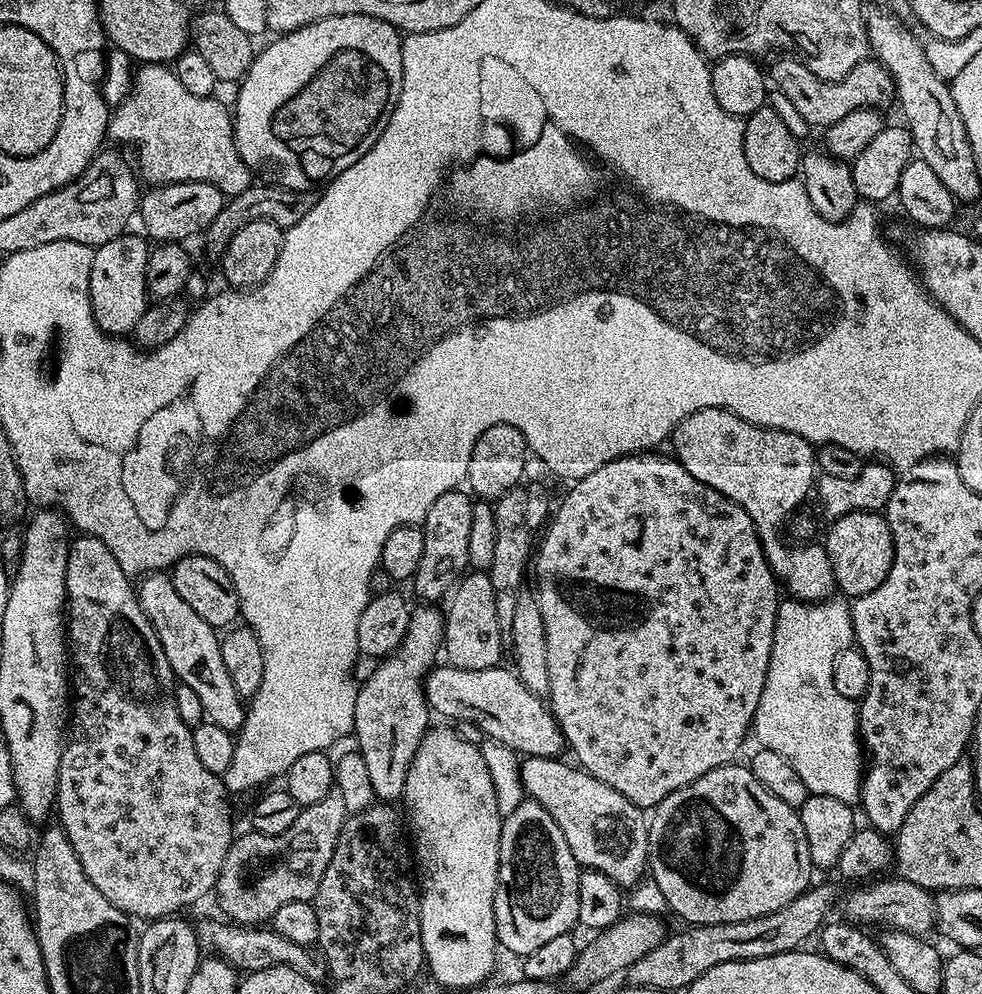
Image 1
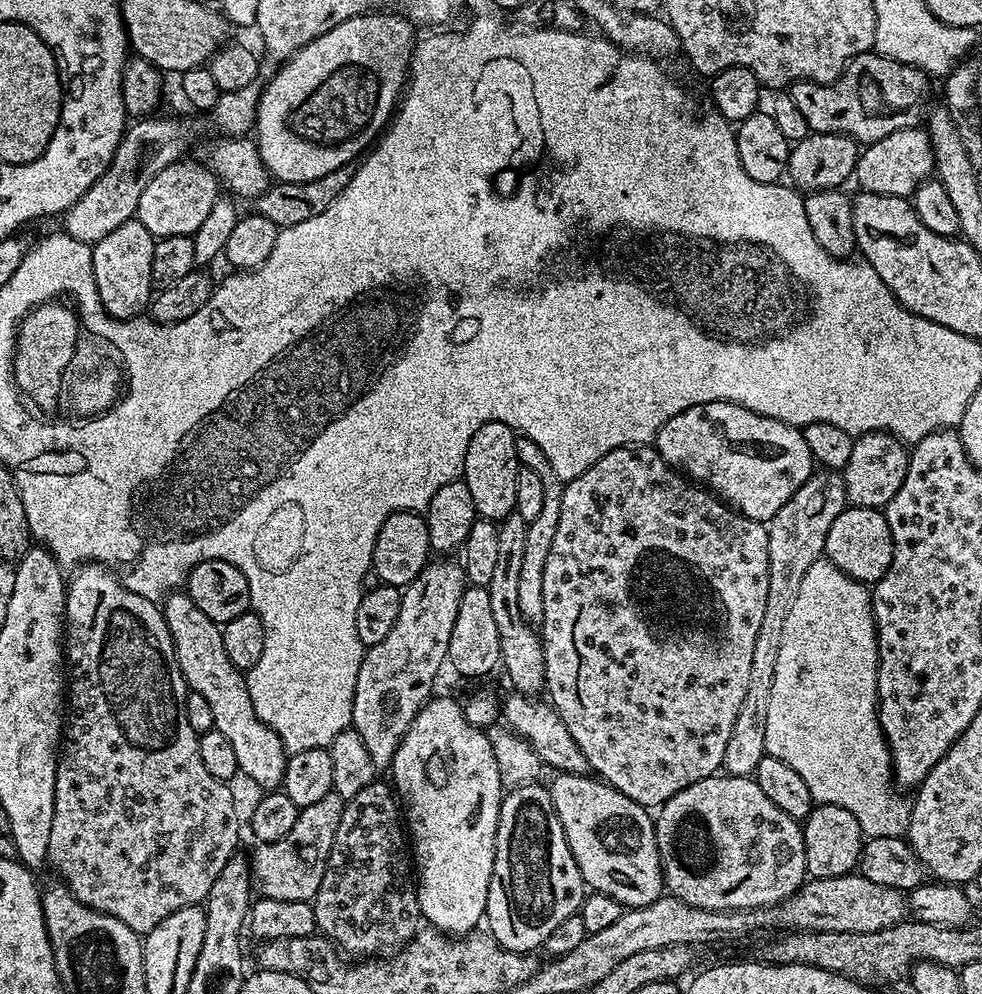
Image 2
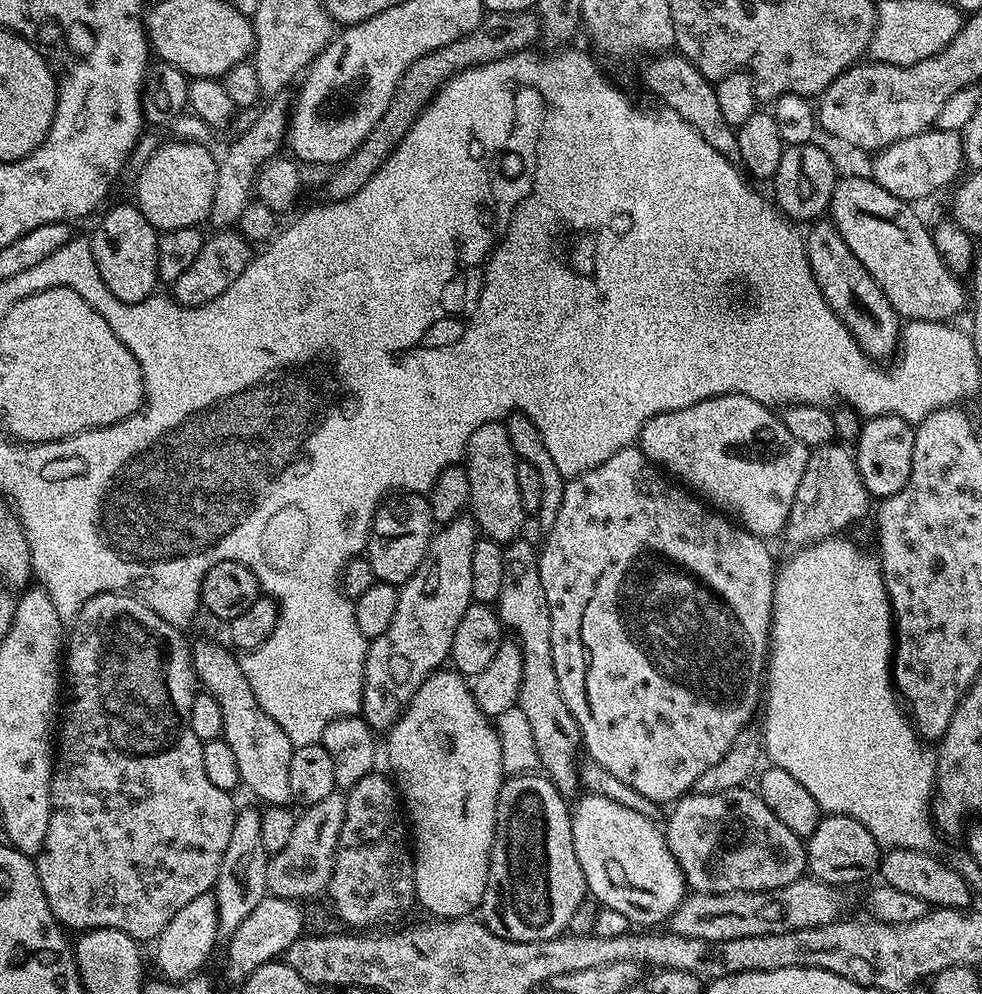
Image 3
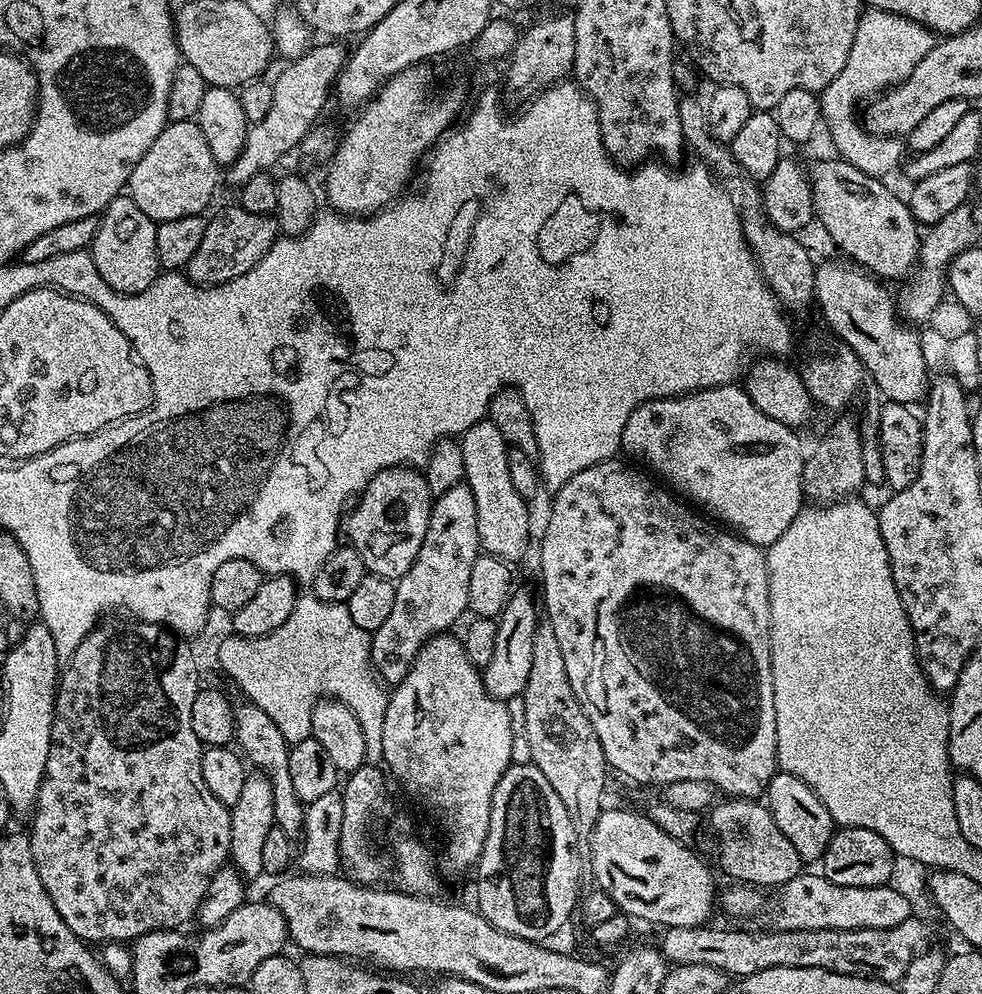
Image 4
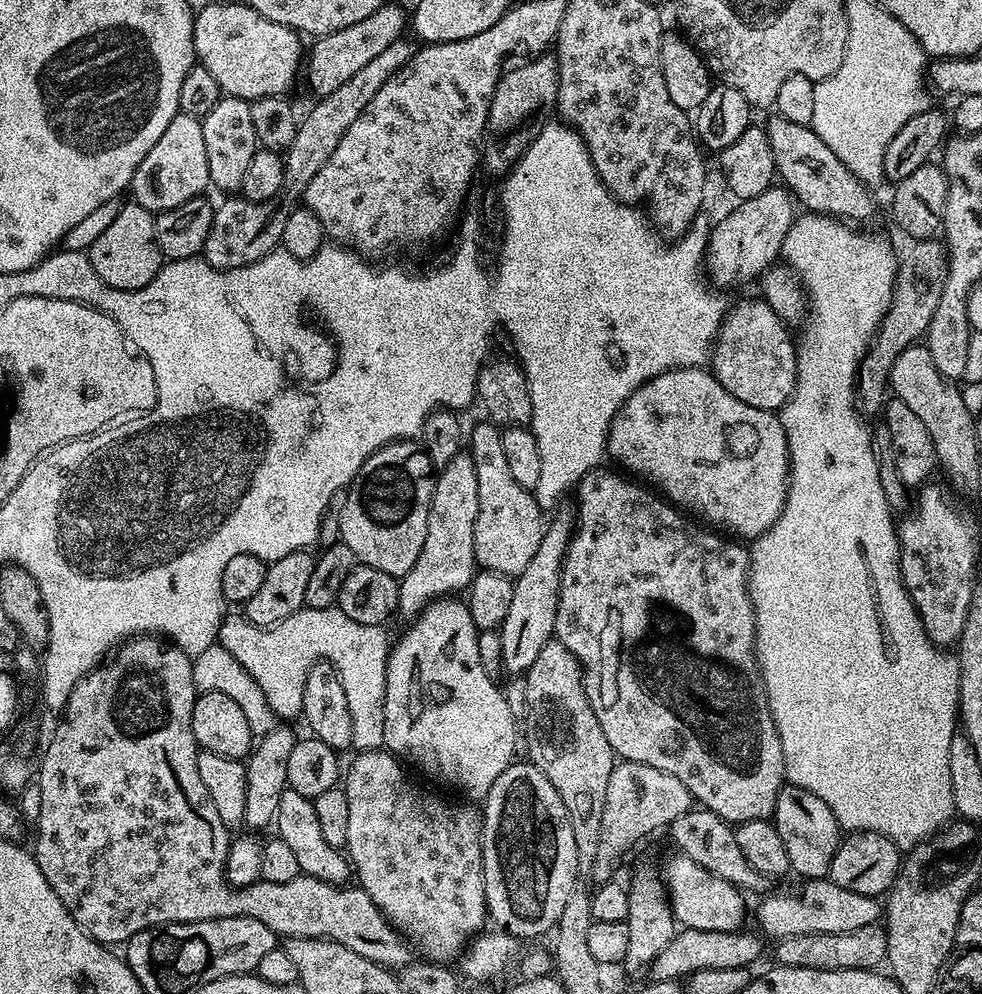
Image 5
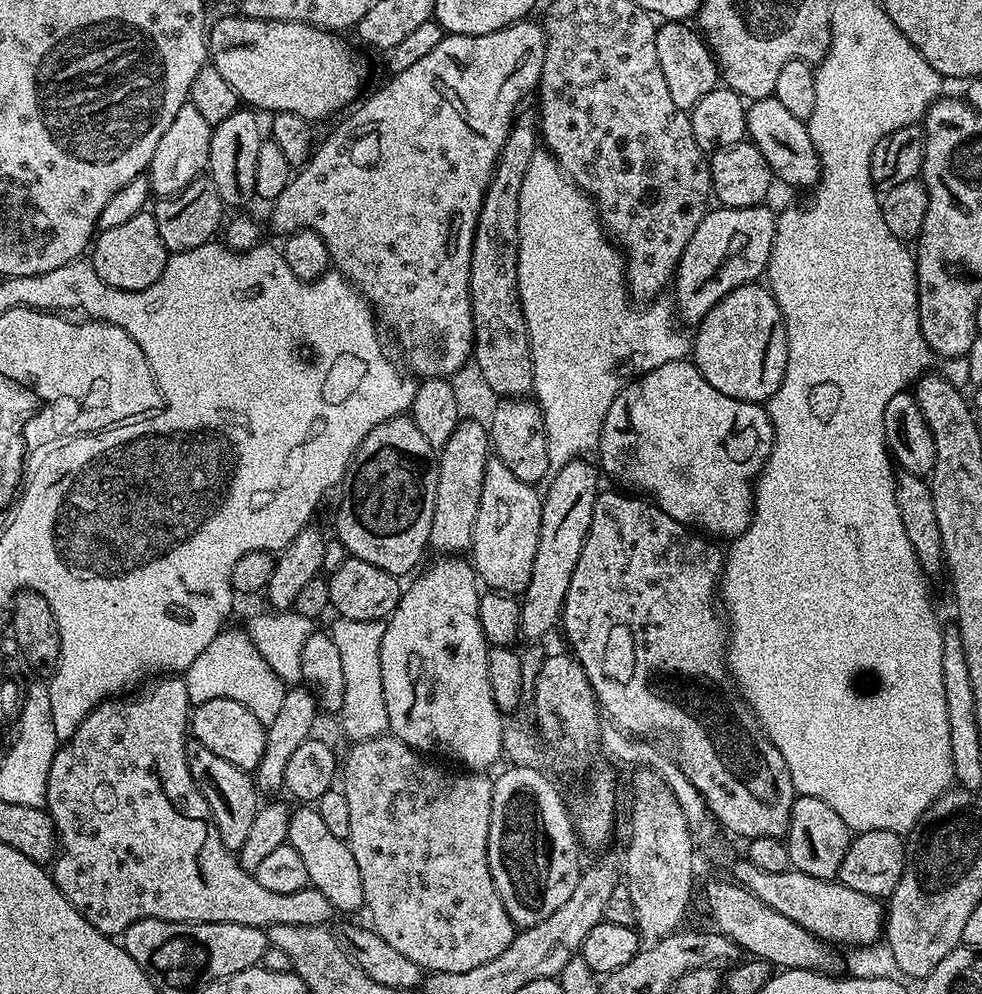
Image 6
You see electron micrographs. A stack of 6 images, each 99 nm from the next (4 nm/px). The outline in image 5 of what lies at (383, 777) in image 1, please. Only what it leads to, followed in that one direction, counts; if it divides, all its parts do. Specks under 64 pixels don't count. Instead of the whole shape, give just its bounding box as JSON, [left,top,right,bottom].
[396,454,478,622]

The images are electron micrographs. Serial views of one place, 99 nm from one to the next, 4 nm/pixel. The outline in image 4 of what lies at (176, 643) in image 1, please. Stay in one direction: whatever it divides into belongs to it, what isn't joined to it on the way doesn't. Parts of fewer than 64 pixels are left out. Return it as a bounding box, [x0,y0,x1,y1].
[234,702,306,837]

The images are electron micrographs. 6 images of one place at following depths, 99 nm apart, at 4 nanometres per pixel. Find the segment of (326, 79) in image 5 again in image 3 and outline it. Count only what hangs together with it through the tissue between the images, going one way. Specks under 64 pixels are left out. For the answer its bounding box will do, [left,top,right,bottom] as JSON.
[208,92,290,230]

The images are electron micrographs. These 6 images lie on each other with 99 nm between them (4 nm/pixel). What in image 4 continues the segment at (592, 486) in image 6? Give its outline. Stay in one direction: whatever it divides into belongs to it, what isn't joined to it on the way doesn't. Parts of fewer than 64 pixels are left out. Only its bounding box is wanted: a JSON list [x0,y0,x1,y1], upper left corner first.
[482,591,542,702]

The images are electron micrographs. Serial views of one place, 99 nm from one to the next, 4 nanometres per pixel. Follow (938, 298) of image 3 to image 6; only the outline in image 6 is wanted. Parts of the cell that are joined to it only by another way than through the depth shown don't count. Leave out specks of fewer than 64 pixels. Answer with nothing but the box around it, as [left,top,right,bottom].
[747,95,820,190]

